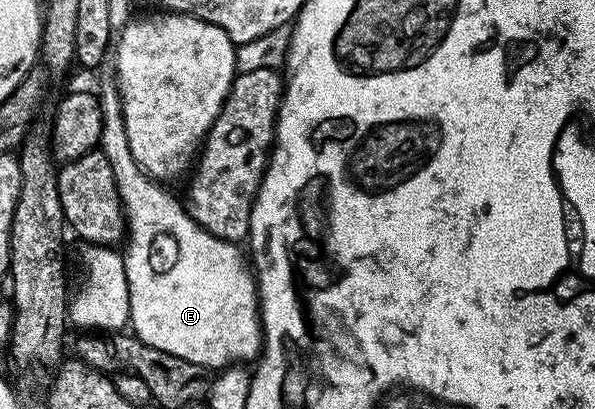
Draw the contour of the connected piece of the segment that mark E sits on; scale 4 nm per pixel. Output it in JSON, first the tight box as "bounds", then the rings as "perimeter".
{"bounds":[98,87,262,370],"perimeter":[[[115,87],[108,88],[105,92],[101,91],[99,93],[100,105],[102,106],[102,134],[100,135],[100,143],[98,145],[99,151],[102,151],[106,154],[106,162],[110,162],[110,170],[114,170],[114,180],[118,182],[118,194],[120,195],[120,201],[122,202],[122,206],[124,207],[124,219],[126,221],[126,243],[122,248],[122,255],[124,257],[124,265],[126,266],[126,282],[128,283],[128,289],[130,290],[130,328],[134,335],[142,341],[144,344],[149,344],[150,346],[154,346],[158,350],[162,350],[166,354],[174,354],[178,358],[186,358],[186,362],[194,362],[198,365],[199,368],[203,368],[205,370],[213,370],[212,368],[216,368],[215,370],[223,370],[228,368],[229,366],[235,365],[237,362],[244,362],[240,360],[252,360],[255,361],[257,357],[261,355],[262,352],[262,317],[258,311],[258,285],[256,283],[256,277],[250,271],[249,261],[246,259],[245,253],[244,256],[239,251],[241,250],[237,245],[231,244],[228,240],[223,240],[222,238],[218,238],[214,234],[210,234],[205,228],[202,227],[198,222],[194,222],[192,217],[188,215],[188,209],[185,207],[183,203],[180,204],[175,200],[174,197],[171,196],[170,193],[167,192],[165,185],[163,183],[157,182],[152,179],[151,176],[148,175],[147,172],[144,171],[142,166],[138,166],[138,162],[134,162],[134,154],[130,154],[130,141],[126,138],[126,126],[124,125],[124,115],[122,114],[122,106],[120,105],[120,97],[118,95],[117,89]]]}

